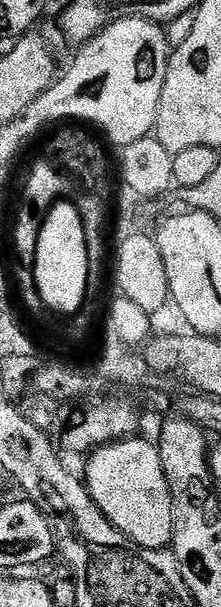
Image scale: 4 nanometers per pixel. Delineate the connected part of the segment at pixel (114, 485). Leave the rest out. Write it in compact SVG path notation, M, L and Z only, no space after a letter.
M130 438L98 448L88 457L83 479L99 510L140 548L168 549L173 543L173 499L156 443Z

